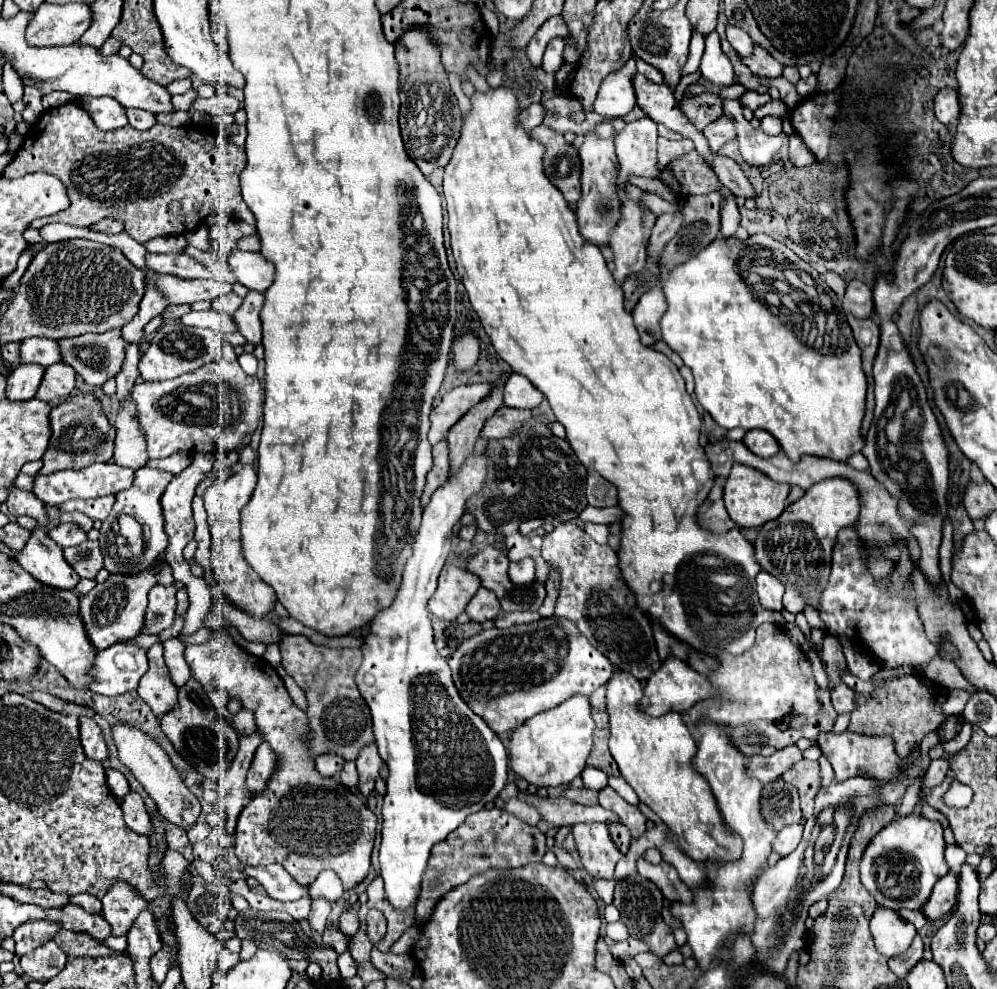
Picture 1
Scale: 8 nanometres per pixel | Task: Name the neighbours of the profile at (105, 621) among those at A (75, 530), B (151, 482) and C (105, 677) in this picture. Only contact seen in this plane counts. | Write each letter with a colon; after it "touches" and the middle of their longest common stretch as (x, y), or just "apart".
A: apart
B: touches (150, 566)
C: touches (113, 644)

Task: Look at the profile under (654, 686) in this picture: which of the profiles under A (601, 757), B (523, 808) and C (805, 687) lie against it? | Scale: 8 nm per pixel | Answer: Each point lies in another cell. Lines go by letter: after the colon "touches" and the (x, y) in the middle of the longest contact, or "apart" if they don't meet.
A: apart
B: apart
C: touches (704, 698)

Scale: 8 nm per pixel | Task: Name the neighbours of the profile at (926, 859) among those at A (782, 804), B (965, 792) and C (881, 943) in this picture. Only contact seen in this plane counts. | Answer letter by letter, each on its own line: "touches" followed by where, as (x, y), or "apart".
A: apart
B: apart
C: touches (889, 908)

